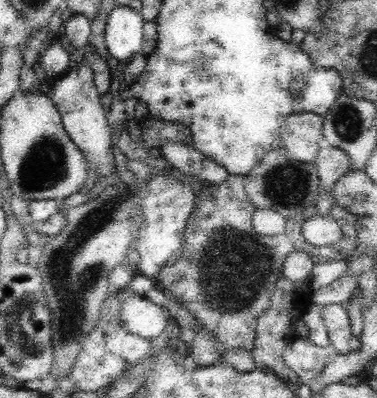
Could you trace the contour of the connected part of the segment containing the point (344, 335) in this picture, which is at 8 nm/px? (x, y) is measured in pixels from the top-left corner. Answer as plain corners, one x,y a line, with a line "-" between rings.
346,304
324,305
321,313
324,320
330,344
340,355
350,355
350,340
352,340
350,319

